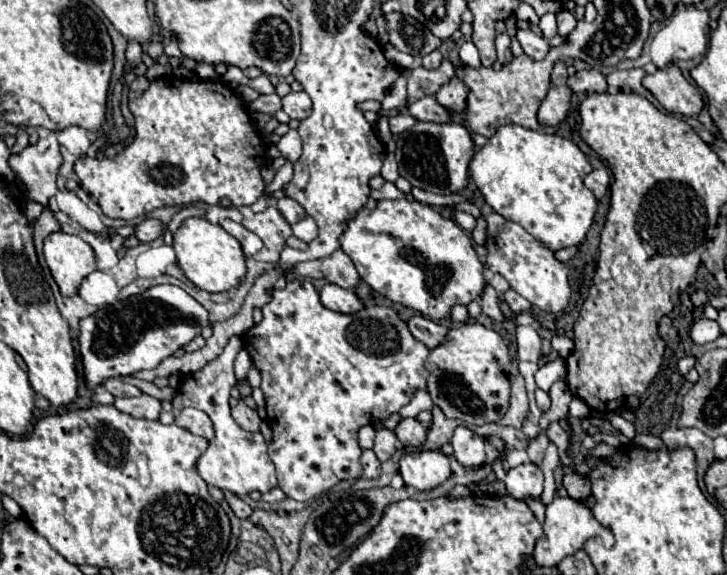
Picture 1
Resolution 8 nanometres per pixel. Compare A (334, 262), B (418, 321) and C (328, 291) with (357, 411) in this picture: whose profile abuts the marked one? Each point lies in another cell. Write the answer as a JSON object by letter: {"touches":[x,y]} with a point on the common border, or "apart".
{"A":{"touches":[303,277]},"B":{"touches":[416,337]},"C":{"touches":[334,310]}}

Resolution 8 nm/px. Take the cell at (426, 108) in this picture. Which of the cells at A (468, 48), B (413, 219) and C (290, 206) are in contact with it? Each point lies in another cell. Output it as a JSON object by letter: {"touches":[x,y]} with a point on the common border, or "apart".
{"A":"apart","B":"apart","C":"apart"}

